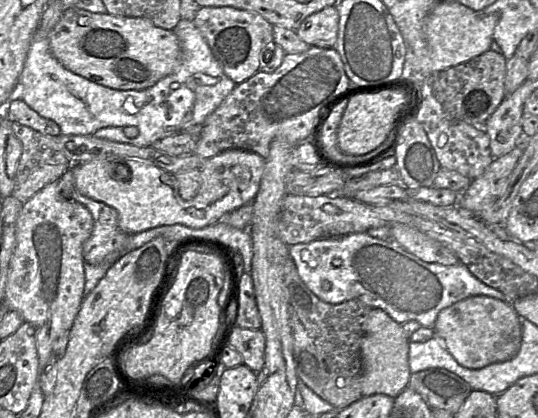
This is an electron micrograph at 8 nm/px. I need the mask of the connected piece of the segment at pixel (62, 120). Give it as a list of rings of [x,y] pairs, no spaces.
[[[181,19],[172,31],[177,36],[181,47],[181,60],[177,69],[150,88],[116,90],[96,84],[67,70],[53,56],[44,30],[38,28],[30,45],[19,80],[23,89],[22,100],[41,117],[54,121],[60,127],[62,135],[90,136],[106,127],[124,128],[132,126],[138,129],[138,135],[129,138],[129,144],[142,148],[150,147],[157,140],[186,131],[193,125],[202,125],[206,118],[231,93],[236,84],[225,75],[193,21]]]

